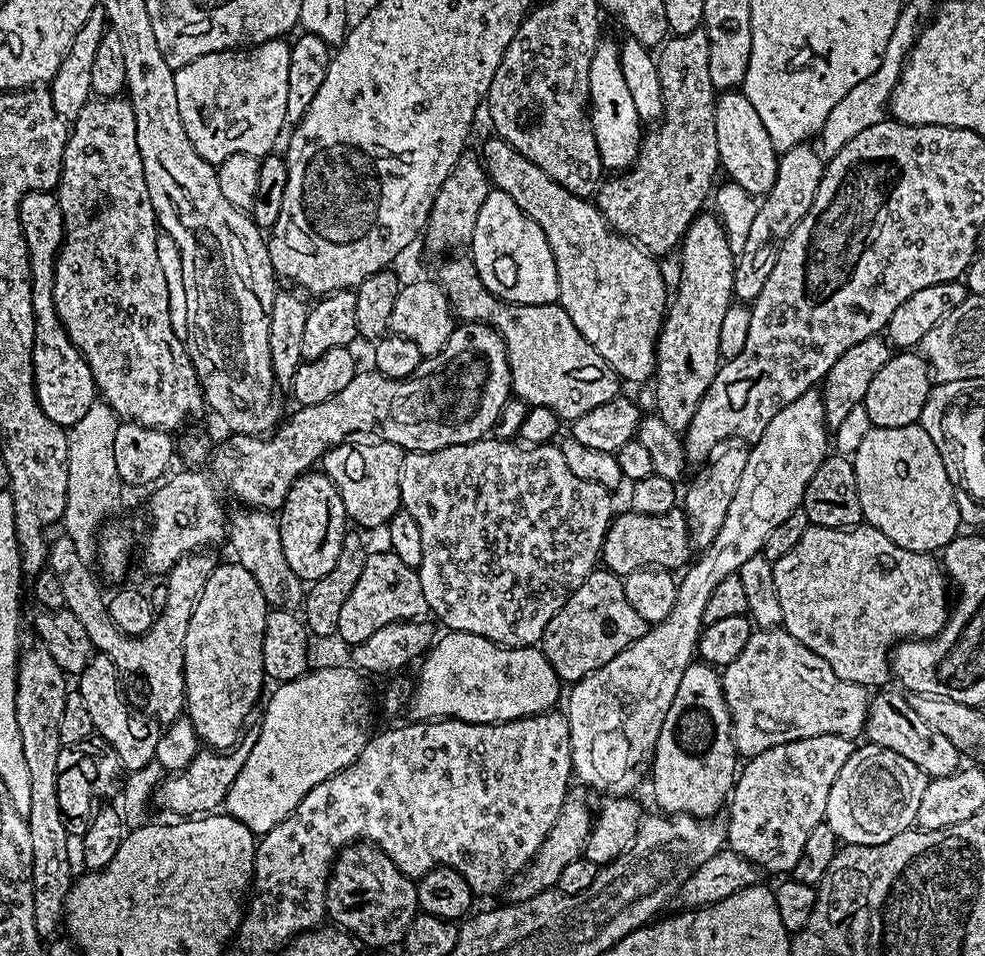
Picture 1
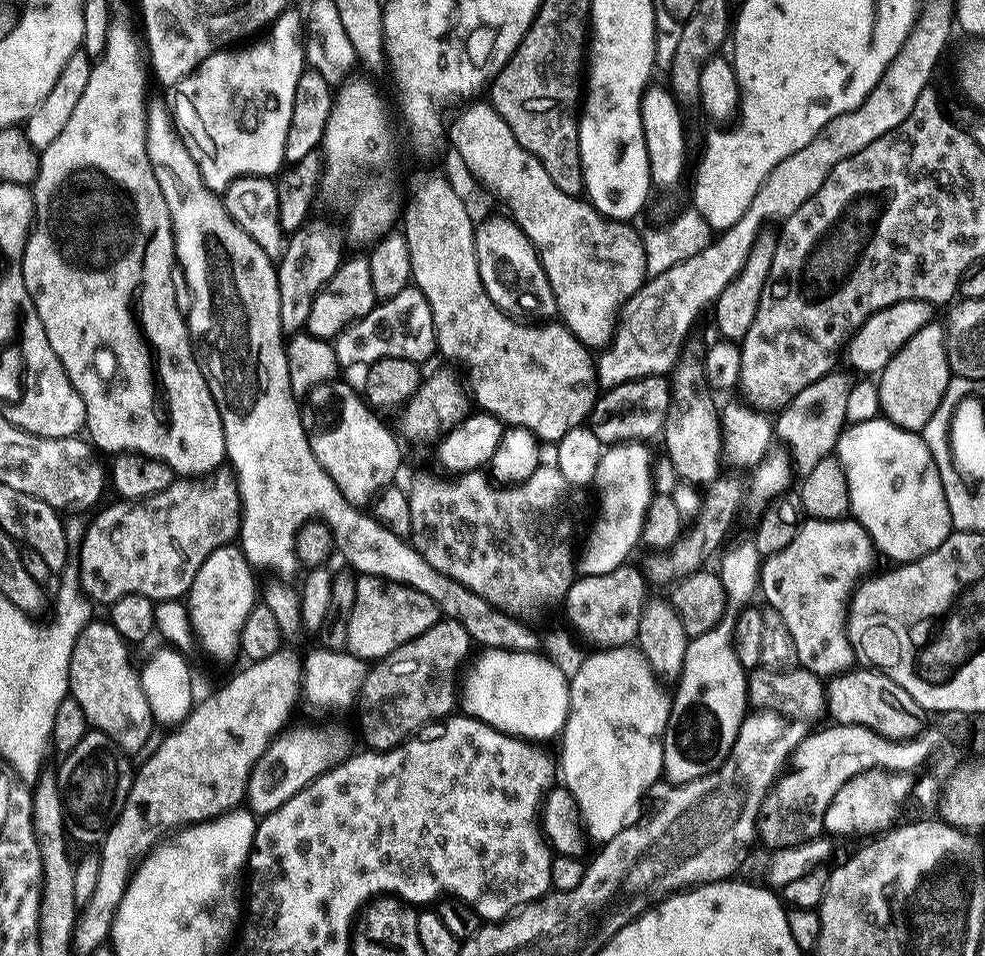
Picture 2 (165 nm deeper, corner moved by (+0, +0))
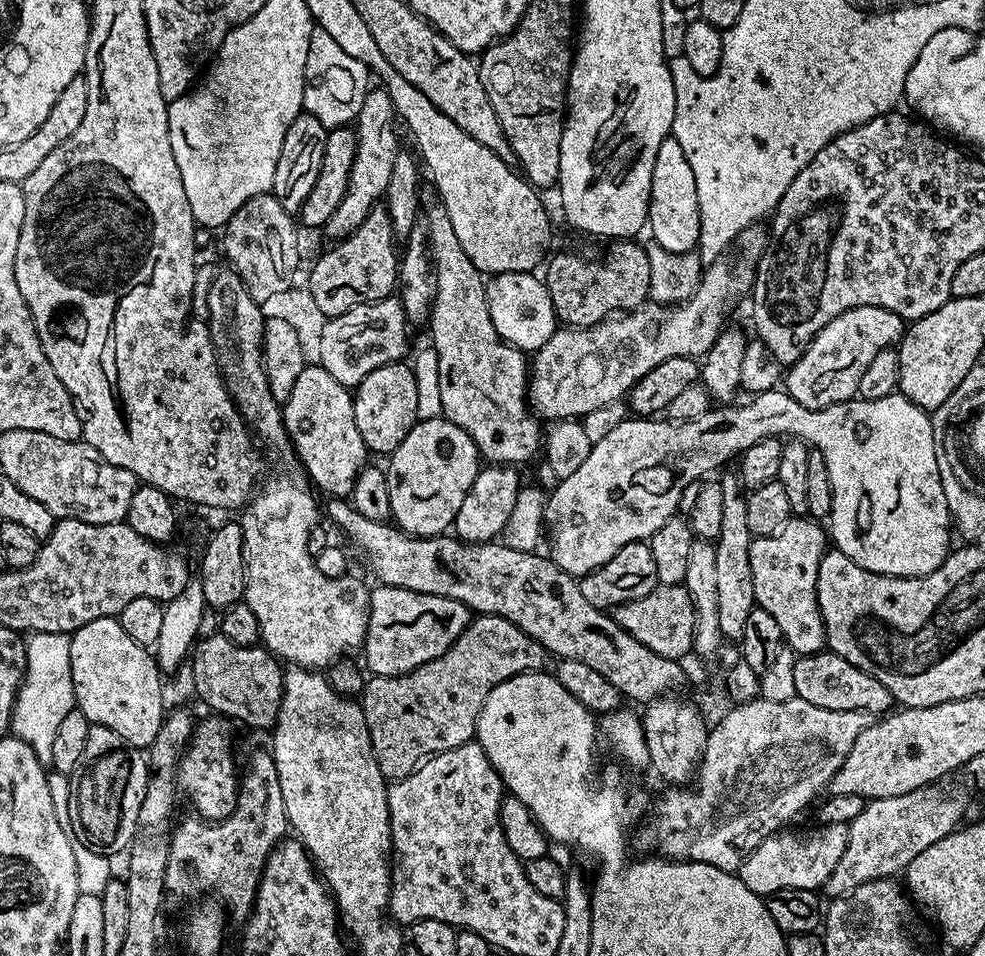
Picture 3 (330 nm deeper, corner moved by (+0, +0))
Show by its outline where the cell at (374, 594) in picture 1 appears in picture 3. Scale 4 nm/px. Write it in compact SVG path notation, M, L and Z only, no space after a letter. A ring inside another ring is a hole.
M389 584L373 587L369 594L369 624L362 653L372 676L401 676L426 662L434 662L466 630L470 609L454 598L402 590Z

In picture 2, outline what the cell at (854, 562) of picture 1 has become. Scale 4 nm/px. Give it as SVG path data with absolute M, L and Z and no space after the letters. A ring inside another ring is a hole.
M855 518L843 520L805 519L798 534L794 534L794 542L786 546L786 550L778 550L778 554L767 557L760 565L759 591L768 599L767 607L771 611L782 614L782 622L786 622L786 630L790 630L790 638L794 638L794 647L798 650L800 667L821 678L830 678L835 674L849 671L853 667L854 653L848 637L847 603L854 588L844 581L844 572L864 572L872 564L874 545L867 530Z

